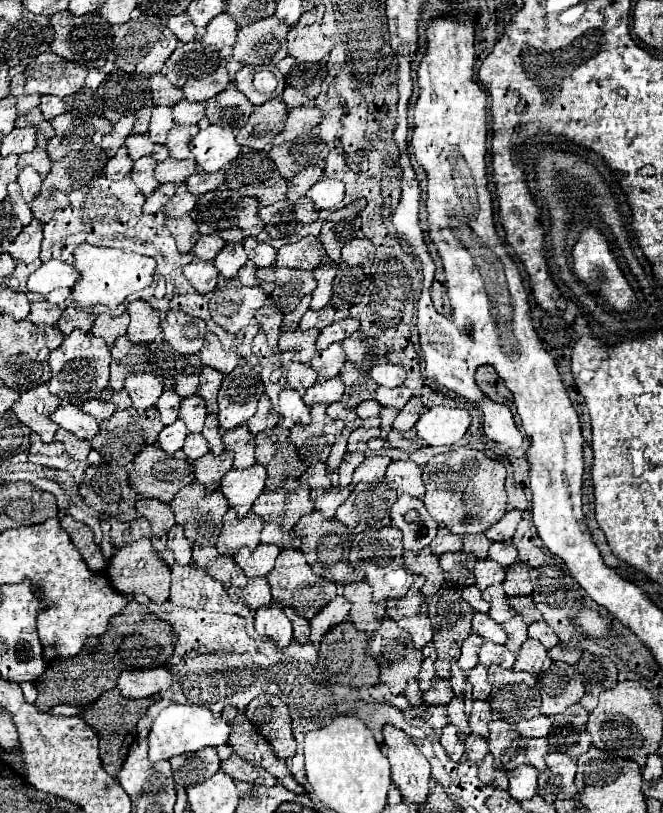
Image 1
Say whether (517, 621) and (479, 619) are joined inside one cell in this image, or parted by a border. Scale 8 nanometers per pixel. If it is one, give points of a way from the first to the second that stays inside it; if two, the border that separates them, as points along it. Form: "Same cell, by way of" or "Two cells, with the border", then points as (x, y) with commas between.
Two cells, with the border (503, 624), (504, 631), (507, 633), (508, 636), (506, 644)

